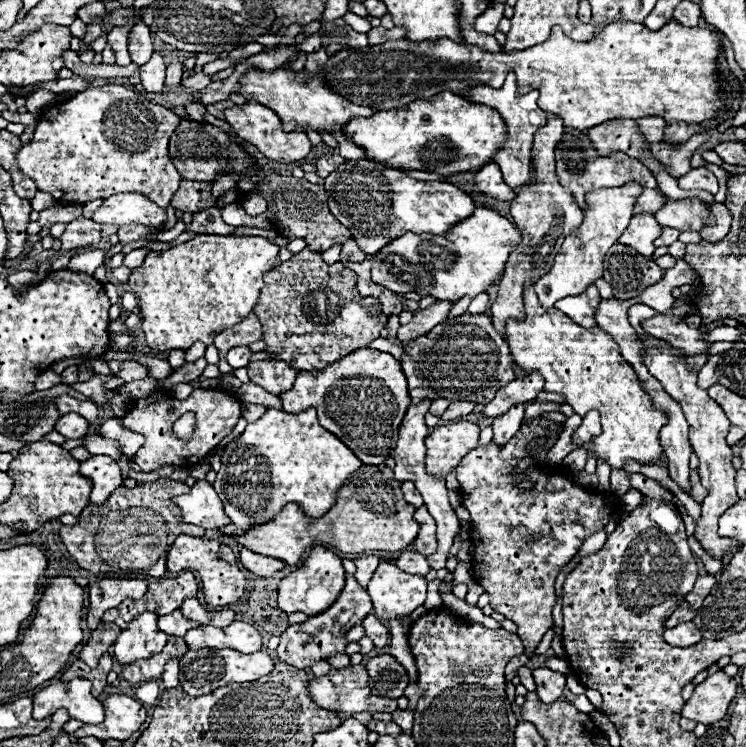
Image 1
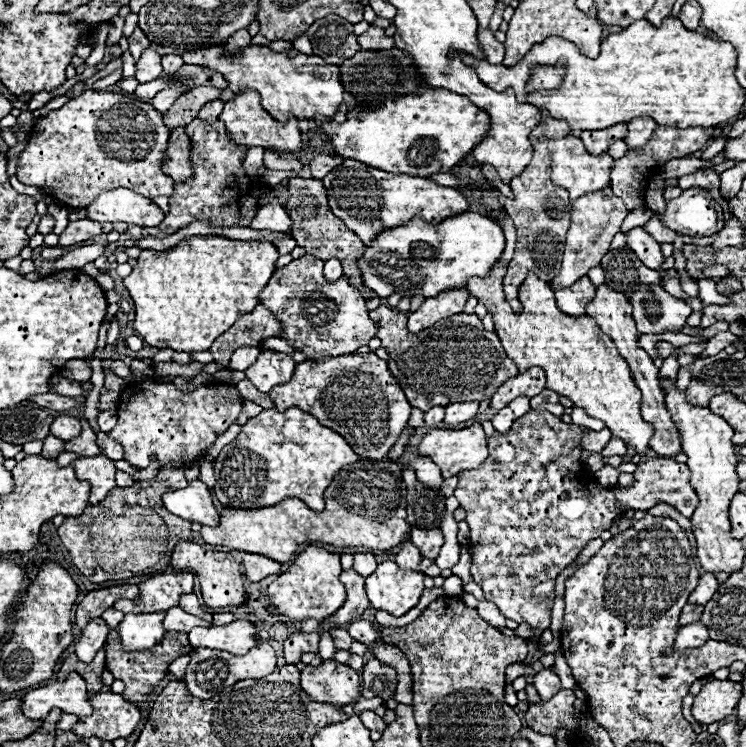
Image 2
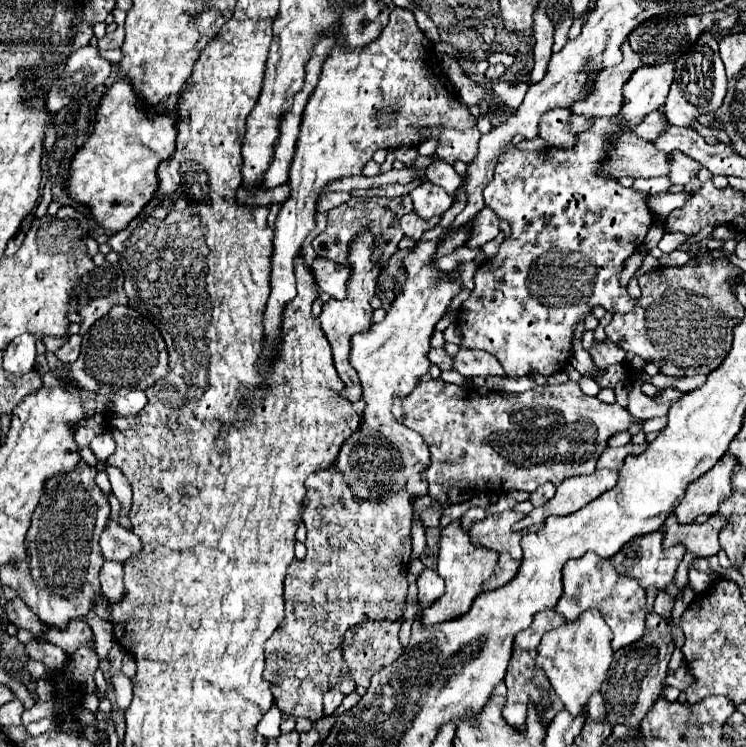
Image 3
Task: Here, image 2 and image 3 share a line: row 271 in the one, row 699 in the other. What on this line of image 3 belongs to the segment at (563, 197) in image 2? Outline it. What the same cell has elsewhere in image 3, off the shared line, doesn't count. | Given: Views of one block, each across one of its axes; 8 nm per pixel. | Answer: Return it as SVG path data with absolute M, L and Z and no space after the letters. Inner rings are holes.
M542 610L534 616L534 622L530 624L530 628L522 630L516 634L514 638L514 658L510 660L510 670L506 672L506 678L504 678L504 684L508 688L508 702L504 706L504 718L506 722L516 728L516 730L524 730L524 720L526 720L526 708L528 704L534 704L538 714L540 714L540 720L544 722L544 728L548 728L548 724L552 722L552 718L564 710L560 698L556 696L554 688L550 686L550 680L546 678L544 670L536 666L536 656L538 656L538 644L542 640L542 636L548 632L548 630L554 630L558 626L562 626L566 622L566 618L554 610Z

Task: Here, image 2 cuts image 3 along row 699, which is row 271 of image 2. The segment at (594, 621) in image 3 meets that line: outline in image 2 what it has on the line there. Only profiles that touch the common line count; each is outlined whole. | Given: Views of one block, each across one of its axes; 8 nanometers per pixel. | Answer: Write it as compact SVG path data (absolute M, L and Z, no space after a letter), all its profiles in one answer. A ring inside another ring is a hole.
M604 188L602 192L588 192L586 196L580 196L572 202L572 224L566 234L566 246L564 246L564 258L560 274L550 280L550 288L570 288L576 280L586 276L590 268L598 266L602 256L610 250L610 242L616 232L620 232L622 220L626 218L626 206L622 198L614 196L610 188Z

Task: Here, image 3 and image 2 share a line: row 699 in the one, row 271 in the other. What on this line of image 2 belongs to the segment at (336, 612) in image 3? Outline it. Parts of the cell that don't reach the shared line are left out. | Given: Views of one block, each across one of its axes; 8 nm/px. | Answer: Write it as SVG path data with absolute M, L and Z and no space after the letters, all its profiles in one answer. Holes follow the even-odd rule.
M304 254L302 258L292 260L288 266L276 268L270 282L266 284L266 288L260 294L260 304L266 306L274 314L274 318L278 322L282 322L282 326L284 326L282 334L276 338L286 340L294 350L304 352L308 360L326 360L326 358L334 358L334 356L342 356L342 354L352 354L360 346L368 346L368 342L378 332L378 326L368 318L368 310L366 310L360 290L356 286L352 286L346 276L342 276L336 282L326 280L322 274L322 266L324 266L324 260Z

